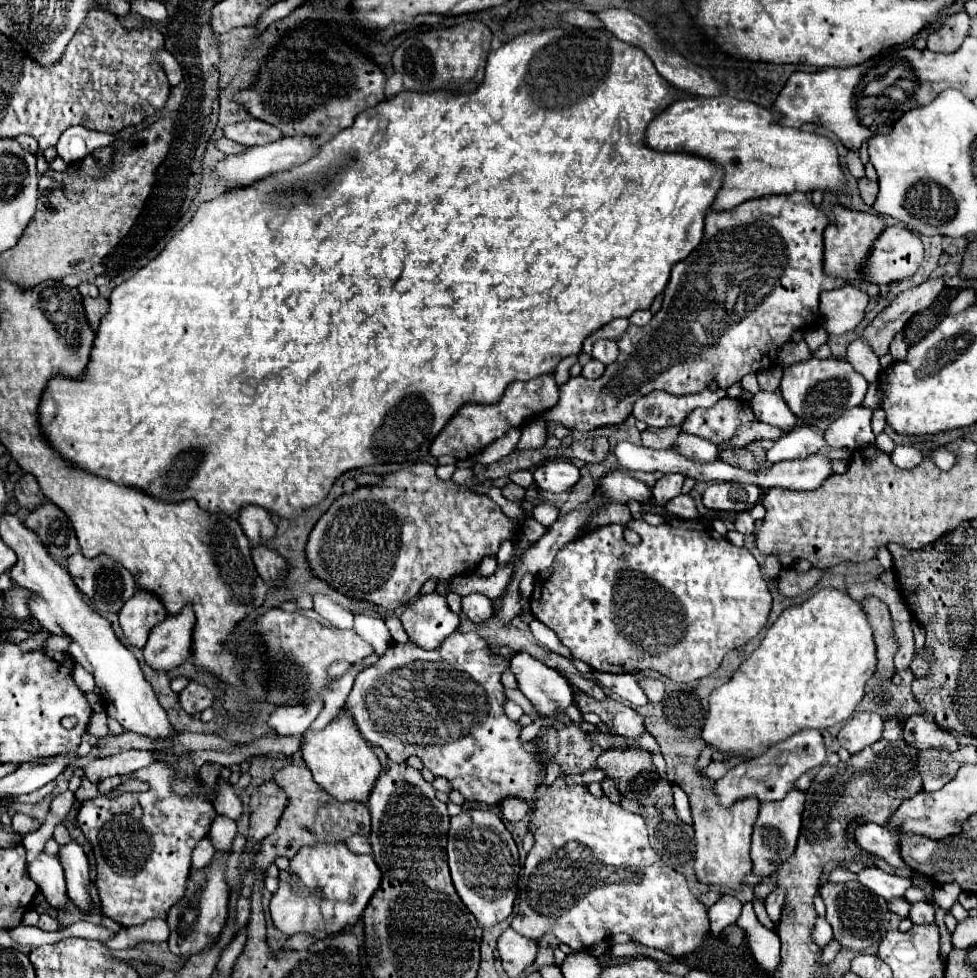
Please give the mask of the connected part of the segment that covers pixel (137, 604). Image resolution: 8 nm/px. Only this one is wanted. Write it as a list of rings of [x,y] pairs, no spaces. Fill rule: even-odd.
[[[137,590],[121,608],[119,624],[127,640],[143,648],[149,636],[149,630],[157,626],[167,616],[167,610],[157,594],[147,590]]]

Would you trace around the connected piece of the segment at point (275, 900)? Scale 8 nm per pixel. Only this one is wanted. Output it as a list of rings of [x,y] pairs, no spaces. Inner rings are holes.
[[[343,840],[305,846],[291,858],[289,868],[281,872],[279,890],[271,898],[273,924],[287,936],[309,932],[317,938],[325,938],[327,934],[341,932],[361,918],[371,896],[379,888],[381,878],[383,874],[373,856],[351,852]]]

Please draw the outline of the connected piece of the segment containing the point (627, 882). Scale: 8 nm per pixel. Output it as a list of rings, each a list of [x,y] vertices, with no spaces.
[[[561,774],[545,792],[543,798],[539,798],[535,802],[535,812],[531,816],[531,828],[533,828],[533,834],[535,834],[535,844],[531,848],[531,852],[527,854],[527,860],[525,860],[525,870],[523,870],[523,878],[521,878],[521,884],[519,884],[519,914],[513,918],[511,922],[511,928],[515,932],[519,932],[521,936],[527,936],[527,938],[533,938],[533,940],[539,940],[543,934],[553,934],[557,936],[559,942],[567,944],[571,950],[577,950],[577,948],[591,948],[593,944],[601,942],[601,940],[609,940],[613,934],[617,932],[625,932],[629,934],[633,940],[637,940],[639,944],[643,946],[649,946],[649,948],[659,948],[667,954],[673,954],[673,956],[685,956],[685,954],[691,954],[705,938],[705,932],[709,930],[709,916],[707,916],[707,906],[703,906],[697,896],[691,894],[689,890],[689,884],[687,884],[687,878],[683,874],[679,874],[677,870],[669,868],[659,856],[657,852],[651,848],[649,844],[649,838],[647,838],[647,826],[645,826],[645,820],[639,816],[639,814],[633,814],[633,812],[627,812],[621,808],[621,804],[615,804],[611,802],[607,796],[601,796],[601,798],[595,798],[585,786],[581,784],[567,784],[565,782],[565,774]]]

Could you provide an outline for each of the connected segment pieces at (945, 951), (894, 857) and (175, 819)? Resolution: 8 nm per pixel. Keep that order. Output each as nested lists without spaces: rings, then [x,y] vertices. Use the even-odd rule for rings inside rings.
[[[943,910],[940,912],[940,916],[935,916],[936,922],[939,924],[940,928],[940,956],[946,958],[953,949],[951,943],[951,933],[947,930],[947,927],[944,922],[944,917],[947,911]]]
[[[865,824],[855,832],[855,840],[863,850],[877,854],[889,866],[903,866],[903,860],[899,856],[899,840],[883,826]]]
[[[159,760],[129,776],[103,778],[99,782],[99,796],[93,800],[85,800],[77,814],[77,824],[83,830],[85,838],[91,842],[97,862],[95,886],[101,898],[101,912],[121,926],[139,926],[151,918],[167,916],[169,908],[185,894],[185,880],[191,872],[191,850],[203,836],[209,834],[211,822],[217,814],[213,804],[209,800],[203,800],[199,794],[177,794],[173,790],[173,780],[173,768]],[[127,778],[137,778],[145,782],[149,788],[145,792],[127,792],[117,798],[109,798],[107,792],[117,788]]]

